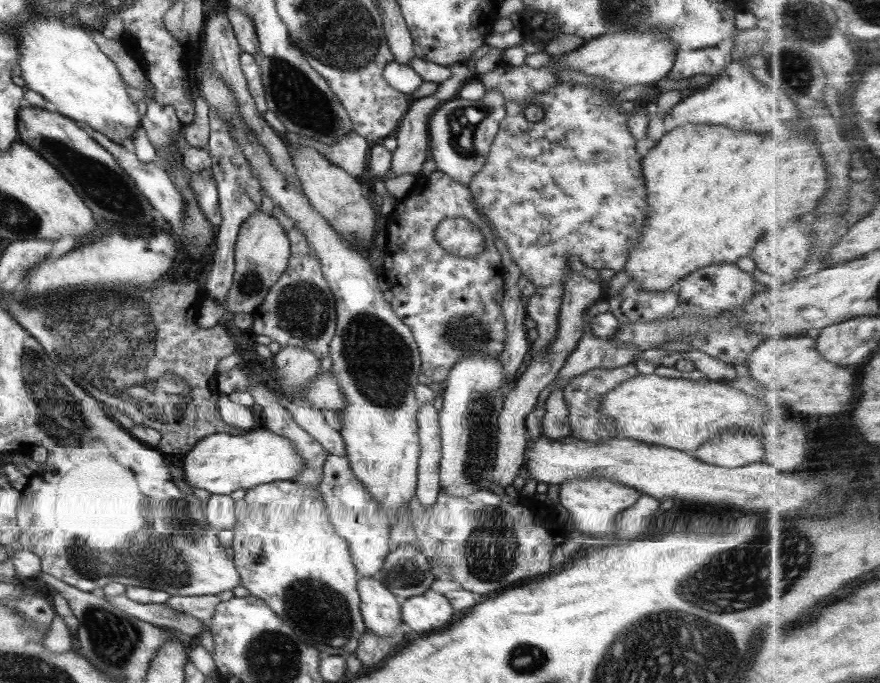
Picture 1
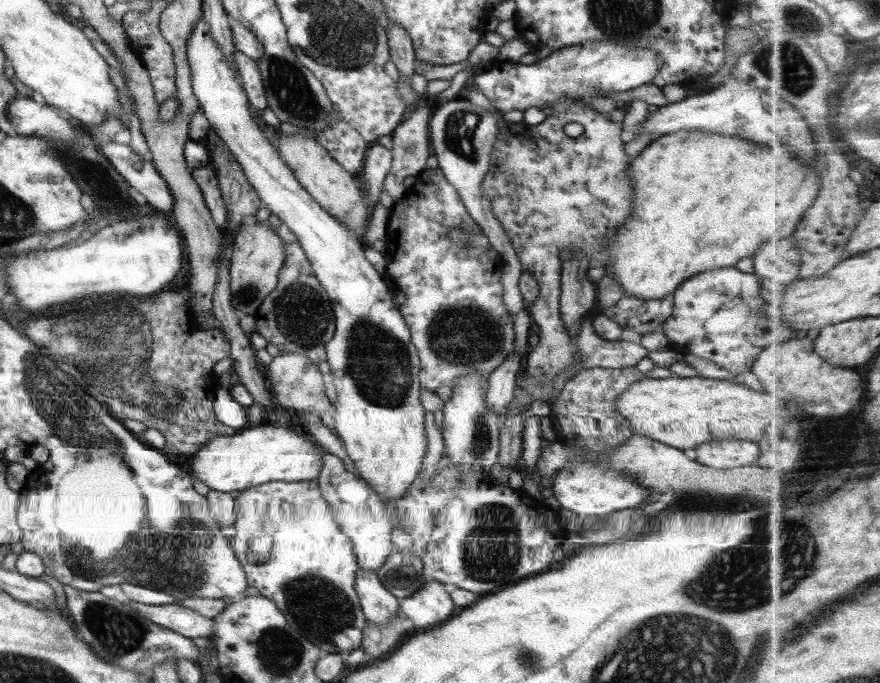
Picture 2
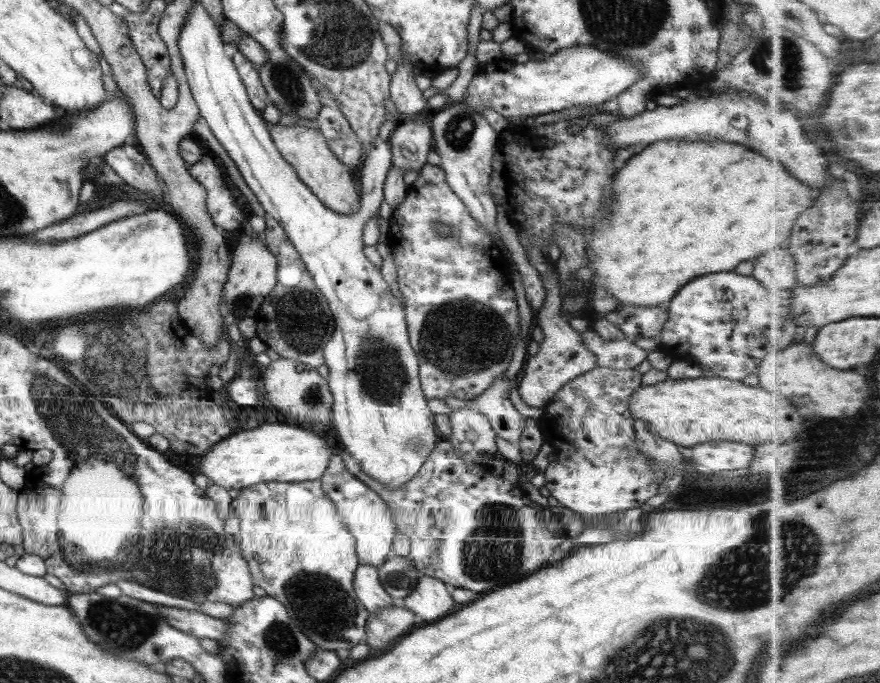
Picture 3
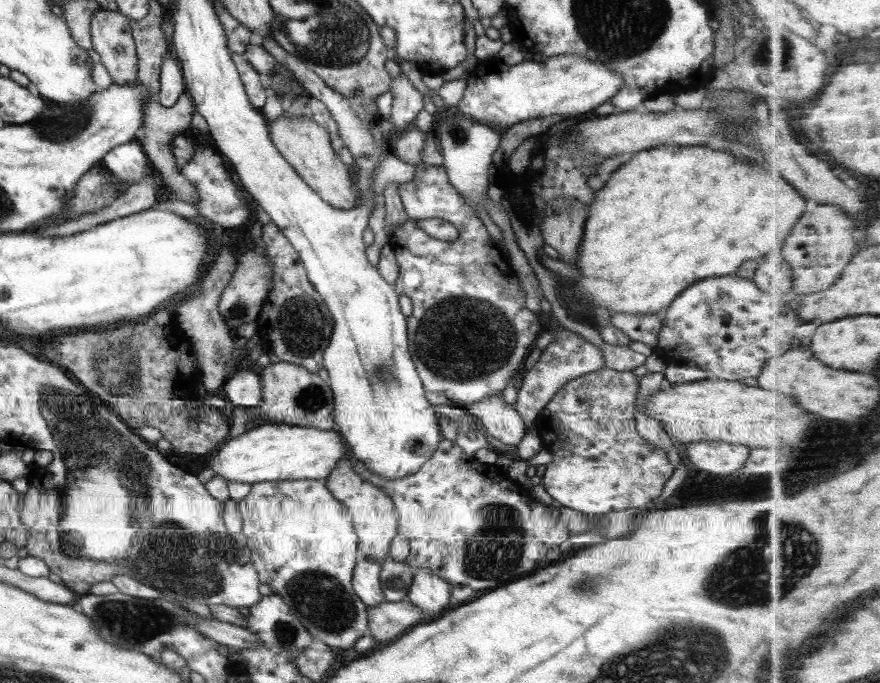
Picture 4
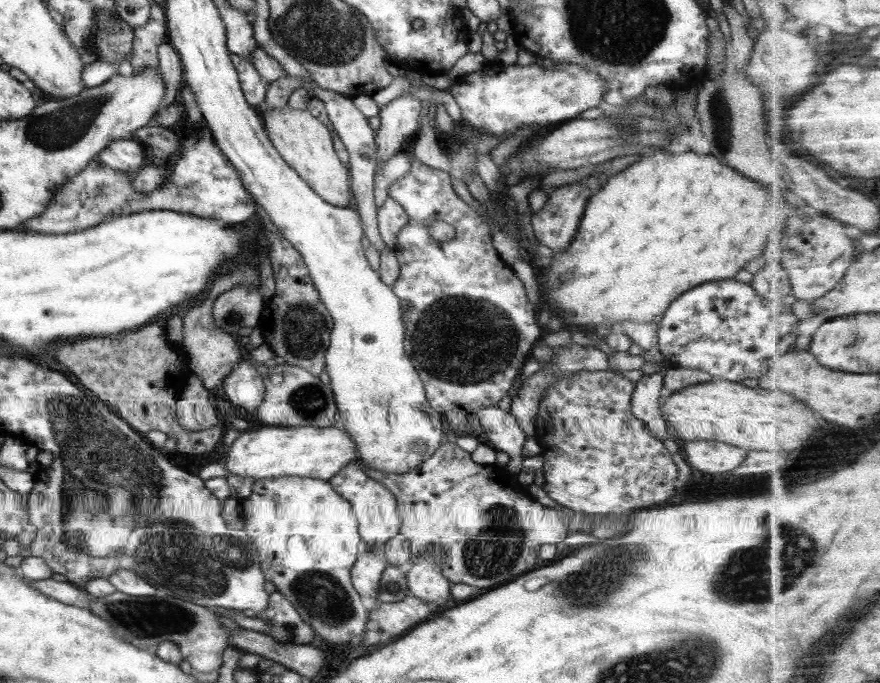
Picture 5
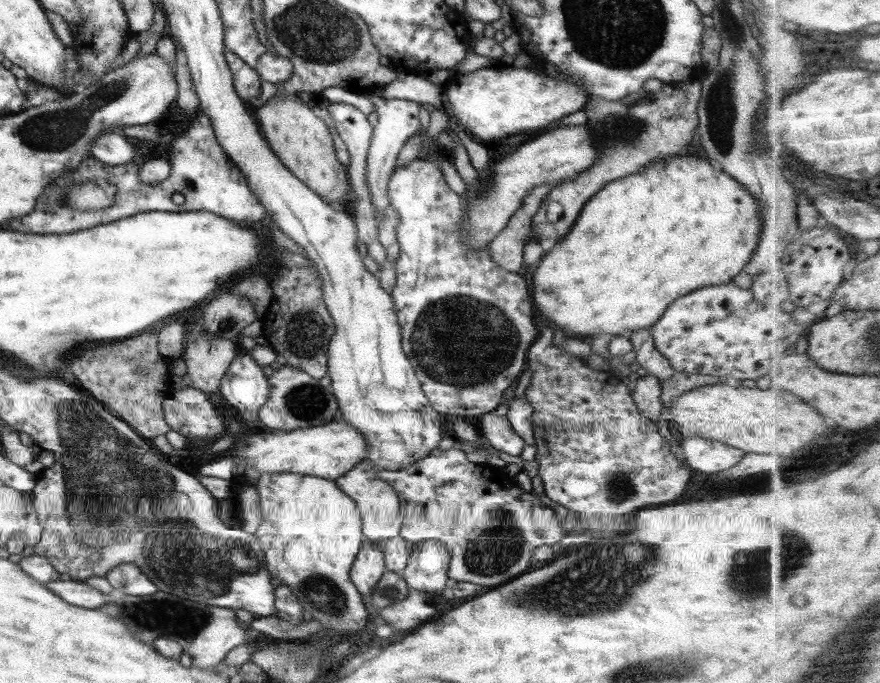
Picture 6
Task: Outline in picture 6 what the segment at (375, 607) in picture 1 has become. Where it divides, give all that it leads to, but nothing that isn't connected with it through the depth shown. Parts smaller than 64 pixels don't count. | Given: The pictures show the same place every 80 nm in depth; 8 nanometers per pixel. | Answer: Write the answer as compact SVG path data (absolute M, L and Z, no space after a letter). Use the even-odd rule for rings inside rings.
M364 540L350 571L351 581L361 595L368 596L386 571L381 546Z

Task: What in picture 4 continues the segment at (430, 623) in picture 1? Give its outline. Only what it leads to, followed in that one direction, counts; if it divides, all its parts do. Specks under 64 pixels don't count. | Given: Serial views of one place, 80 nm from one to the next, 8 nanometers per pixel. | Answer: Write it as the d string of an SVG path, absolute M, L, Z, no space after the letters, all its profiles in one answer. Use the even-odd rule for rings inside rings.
M422 568L413 574L412 586L406 598L410 604L420 607L426 616L438 614L440 610L444 610L446 604L454 602L450 584L428 568Z

